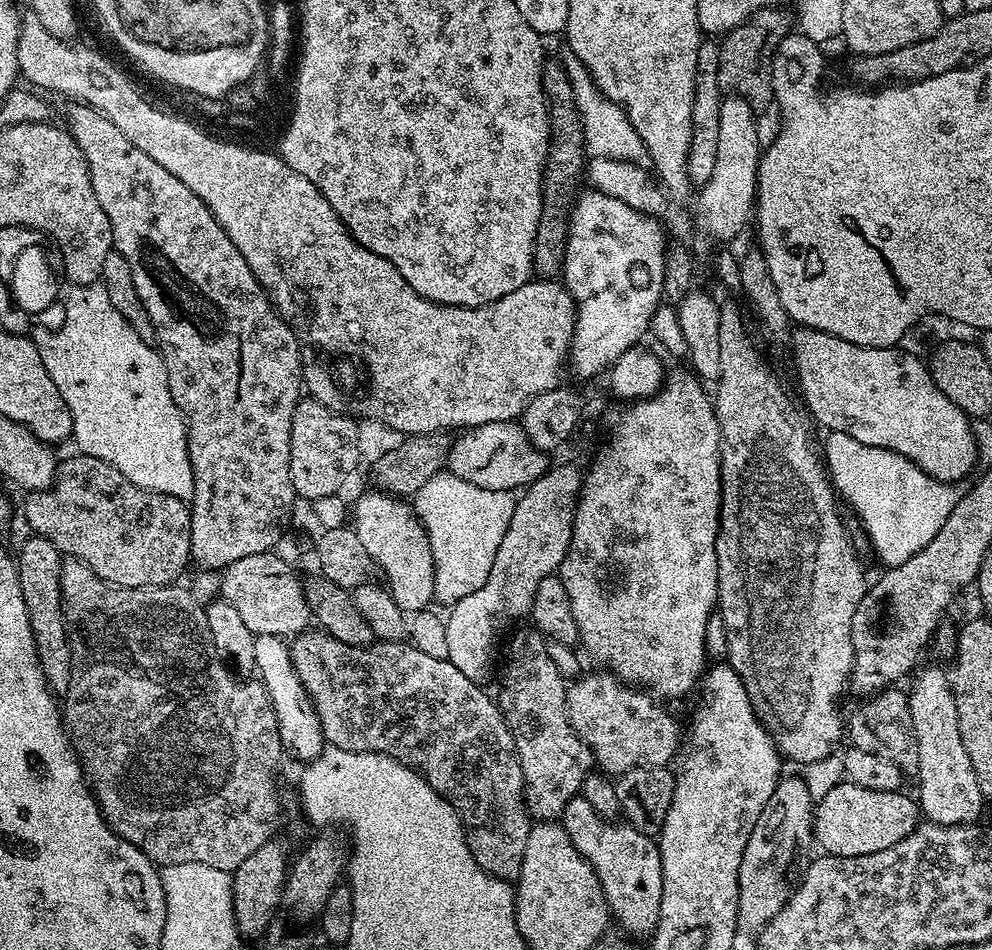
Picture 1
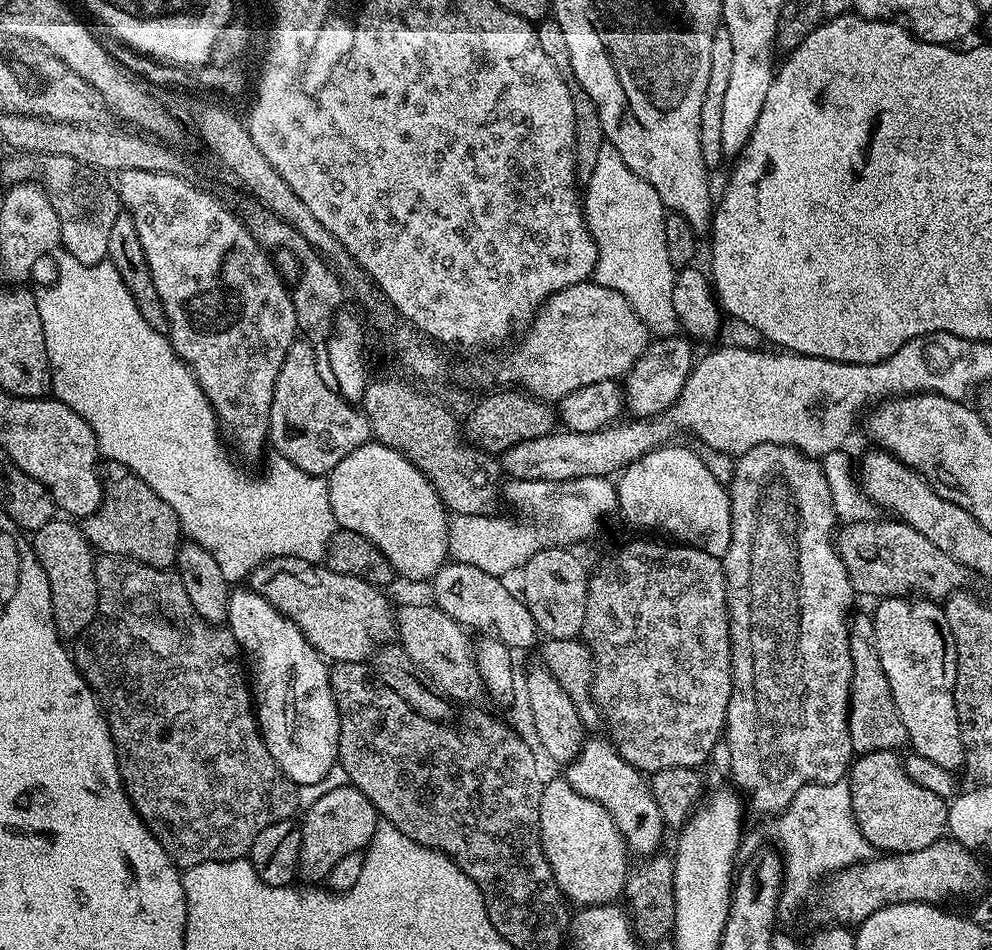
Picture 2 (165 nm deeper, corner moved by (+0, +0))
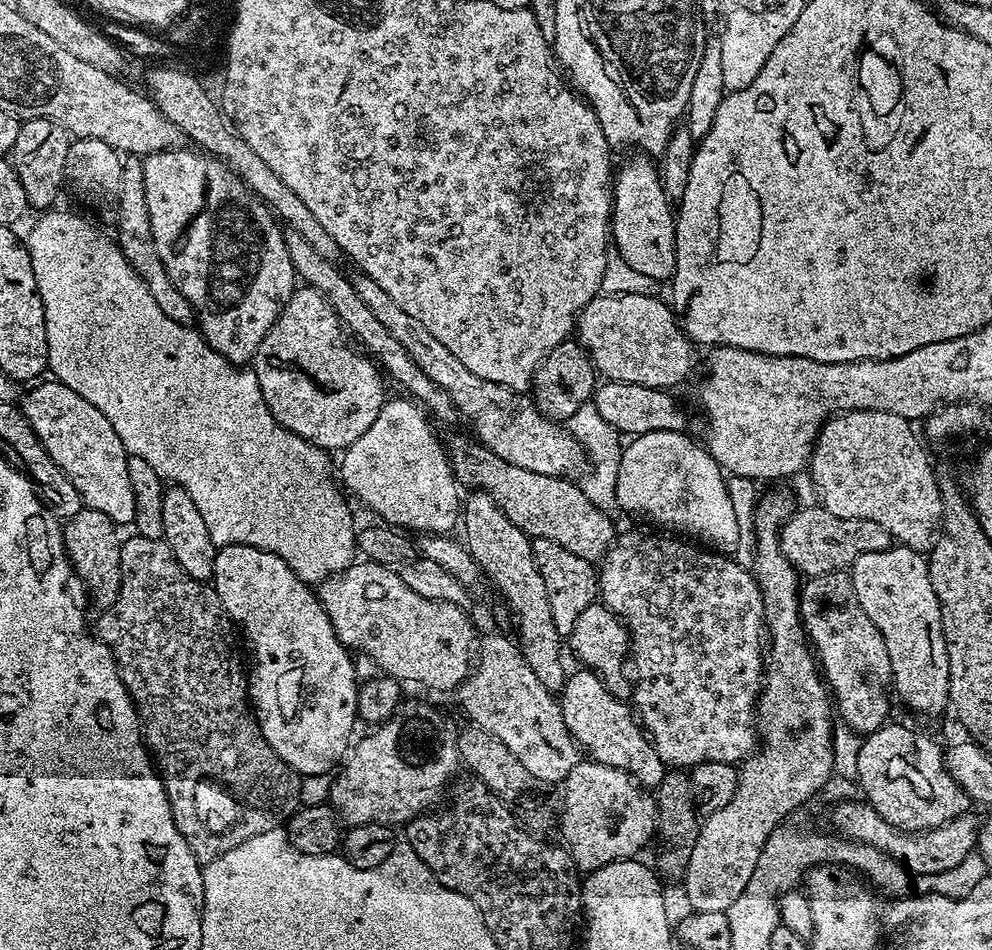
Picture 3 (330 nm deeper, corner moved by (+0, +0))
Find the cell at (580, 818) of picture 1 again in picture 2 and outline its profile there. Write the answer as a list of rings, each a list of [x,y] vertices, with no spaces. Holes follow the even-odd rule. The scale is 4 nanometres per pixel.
[[[600,738],[585,739],[582,750],[578,753],[576,759],[572,760],[563,769],[563,779],[568,780],[570,786],[574,786],[574,790],[578,790],[578,794],[582,794],[591,800],[597,800],[606,809],[610,818],[614,818],[614,822],[624,839],[624,844],[633,857],[647,858],[657,855],[661,851],[660,843],[664,840],[666,825],[662,818],[662,810],[658,810],[658,802],[654,802],[652,790],[645,773],[639,772],[634,766],[630,766],[630,762],[626,762],[626,758],[622,758],[617,752],[611,739],[596,739]]]

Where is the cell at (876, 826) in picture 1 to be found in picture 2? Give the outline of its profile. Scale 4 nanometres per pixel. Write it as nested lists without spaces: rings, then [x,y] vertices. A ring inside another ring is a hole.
[[[866,752],[857,755],[847,777],[852,795],[853,817],[872,847],[884,854],[926,850],[945,835],[948,804],[938,794],[918,786],[896,752]]]

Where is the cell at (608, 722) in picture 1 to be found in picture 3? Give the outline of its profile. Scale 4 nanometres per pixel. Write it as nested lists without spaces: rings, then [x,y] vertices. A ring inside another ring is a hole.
[[[621,531],[612,541],[607,552],[604,553],[604,559],[598,564],[599,603],[609,608],[615,616],[620,617],[624,622],[624,627],[628,630],[630,672],[634,677],[634,687],[630,697],[631,707],[638,717],[641,729],[646,733],[658,758],[665,766],[671,766],[676,770],[691,770],[697,764],[706,762],[726,762],[739,765],[752,755],[758,744],[758,732],[754,727],[754,709],[757,707],[758,693],[762,687],[760,636],[762,640],[762,633],[766,628],[764,601],[760,599],[760,589],[756,587],[753,575],[727,555],[705,550],[700,546],[693,546],[680,538],[669,538],[664,534],[652,535],[656,536],[647,536],[644,532]]]

